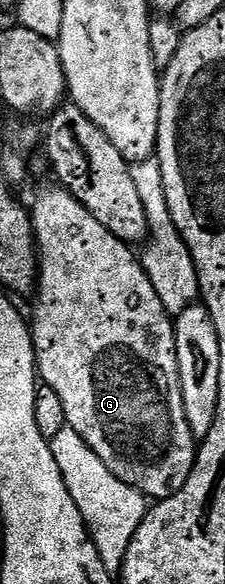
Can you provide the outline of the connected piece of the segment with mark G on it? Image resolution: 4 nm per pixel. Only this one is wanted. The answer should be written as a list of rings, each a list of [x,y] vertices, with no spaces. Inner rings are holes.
[[[52,186],[53,188],[45,188],[37,196],[37,201],[31,207],[31,219],[33,222],[33,237],[37,239],[37,263],[39,271],[37,274],[37,286],[35,289],[35,301],[37,305],[33,308],[33,320],[31,316],[31,331],[33,333],[33,353],[37,356],[37,370],[40,379],[43,381],[44,387],[55,390],[55,394],[59,394],[59,402],[63,402],[63,414],[68,427],[75,430],[75,434],[79,440],[87,442],[87,446],[91,446],[91,450],[95,450],[95,454],[99,454],[99,458],[103,462],[103,466],[107,466],[107,470],[111,470],[111,474],[115,474],[115,478],[119,478],[127,486],[131,486],[136,492],[140,492],[142,496],[150,501],[166,500],[169,496],[177,493],[187,482],[187,478],[193,469],[193,460],[197,456],[197,448],[191,434],[191,428],[187,426],[187,416],[183,410],[183,394],[181,393],[181,383],[179,382],[179,362],[177,361],[177,351],[175,350],[175,334],[173,333],[174,321],[171,319],[170,313],[165,311],[163,302],[159,298],[159,294],[155,290],[155,286],[149,281],[149,276],[145,273],[144,263],[139,259],[130,245],[124,244],[119,238],[115,238],[115,234],[111,234],[111,230],[107,230],[107,226],[102,226],[95,218],[91,218],[91,214],[86,210],[77,199],[72,196],[66,188],[60,186]]]

